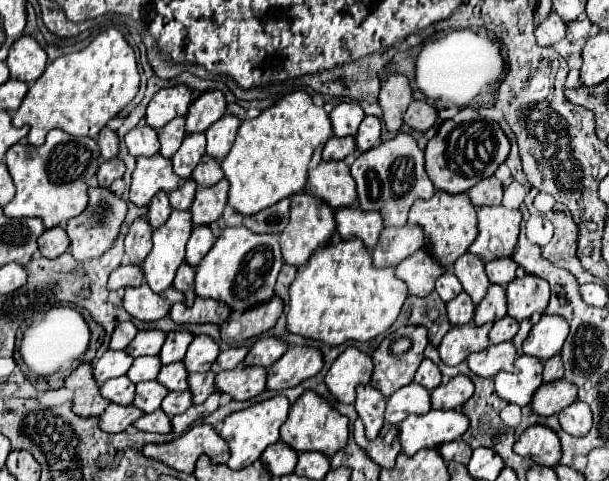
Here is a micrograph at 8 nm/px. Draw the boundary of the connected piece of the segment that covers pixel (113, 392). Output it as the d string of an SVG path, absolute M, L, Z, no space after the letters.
M123 375L123 377L115 377L111 381L105 381L99 387L99 393L109 399L111 403L117 405L131 405L133 397L135 397L135 385Z

